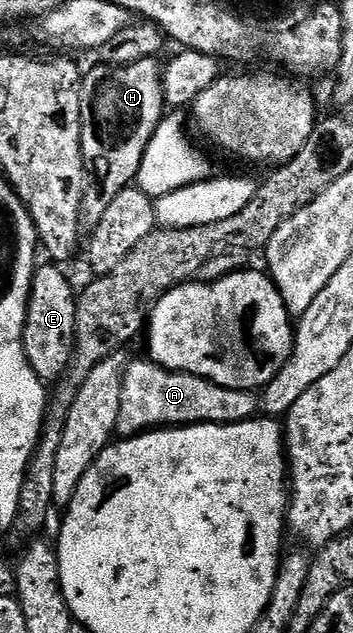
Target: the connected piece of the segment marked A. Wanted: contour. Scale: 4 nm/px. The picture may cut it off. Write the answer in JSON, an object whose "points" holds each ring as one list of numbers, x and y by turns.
{"points":[[149,357,131,358,126,364,126,372,122,374,120,417,116,431,119,436,129,437,163,427,189,427,191,423,242,423,245,419,255,418,259,411,259,396,254,391,231,391,230,388,199,375,170,371]]}

